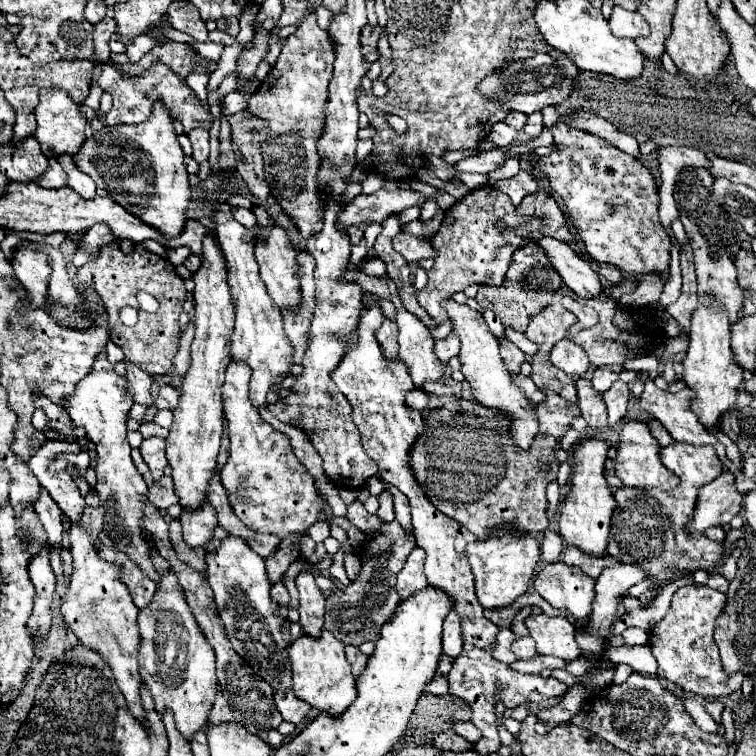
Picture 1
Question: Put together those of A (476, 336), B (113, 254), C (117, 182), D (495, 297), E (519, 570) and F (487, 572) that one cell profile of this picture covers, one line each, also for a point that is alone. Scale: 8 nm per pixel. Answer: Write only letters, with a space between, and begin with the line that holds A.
A
B
C
D
E F

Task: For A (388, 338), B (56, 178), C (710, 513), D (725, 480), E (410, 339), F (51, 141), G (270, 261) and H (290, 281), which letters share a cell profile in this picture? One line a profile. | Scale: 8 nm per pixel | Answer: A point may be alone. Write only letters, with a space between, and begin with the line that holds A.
A
B
C D
E
F
G H

